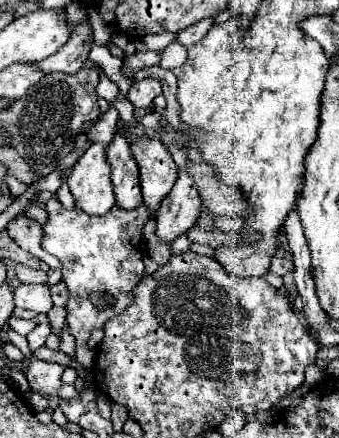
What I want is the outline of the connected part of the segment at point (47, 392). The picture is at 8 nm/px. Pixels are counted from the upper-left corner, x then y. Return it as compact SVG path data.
M31 358L31 366L27 368L25 376L29 380L29 388L31 392L37 392L41 394L43 398L47 398L49 402L51 400L57 400L57 406L59 408L59 396L57 396L57 390L63 386L63 380L61 380L61 374L63 374L63 366L59 364L49 364L49 362L43 362L43 360L35 360Z

